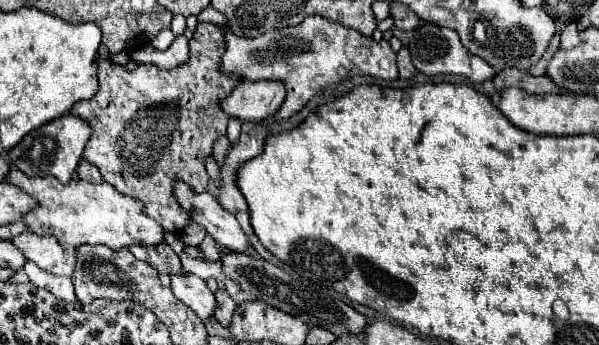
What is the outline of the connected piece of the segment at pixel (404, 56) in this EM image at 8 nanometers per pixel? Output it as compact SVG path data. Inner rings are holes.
M400 48L400 52L398 52L398 72L400 72L402 80L408 80L408 78L412 78L416 74L416 68L410 62L408 48Z

